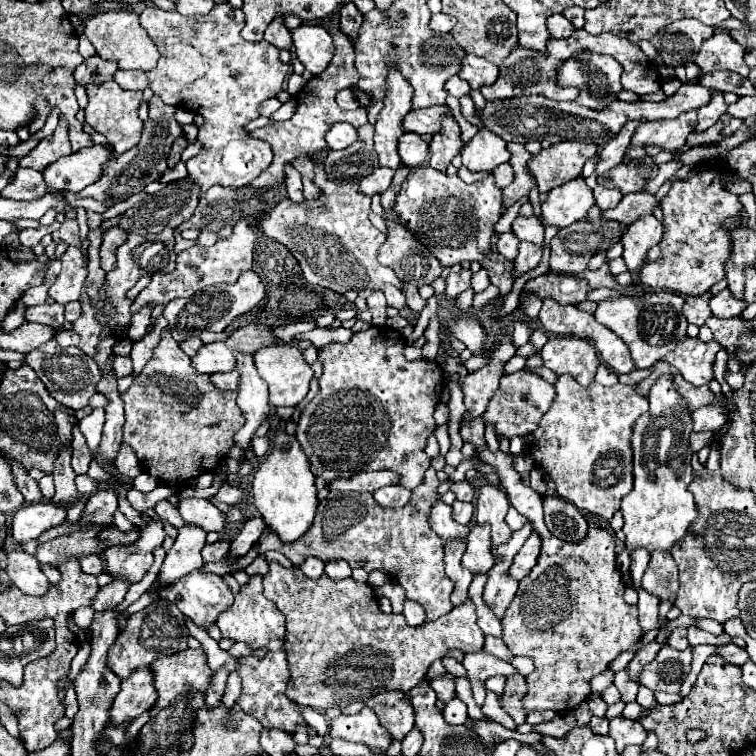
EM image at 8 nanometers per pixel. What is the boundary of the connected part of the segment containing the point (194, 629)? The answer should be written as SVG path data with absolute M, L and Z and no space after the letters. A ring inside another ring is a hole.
M186 620L186 624L190 626L190 634L192 634L200 644L204 644L204 646L202 646L202 650L206 652L206 656L208 656L208 666L210 666L212 670L218 670L218 668L226 668L228 672L236 670L238 660L236 660L236 658L232 658L228 652L220 650L218 642L216 642L216 640L212 640L212 638L208 636L208 632L206 632L206 630L198 630L198 626L194 626L190 620Z

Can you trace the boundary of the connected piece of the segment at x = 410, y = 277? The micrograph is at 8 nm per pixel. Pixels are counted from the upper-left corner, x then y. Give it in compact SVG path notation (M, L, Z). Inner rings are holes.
M408 166L398 168L390 188L382 194L382 206L384 206L384 220L386 220L386 226L388 226L388 238L386 238L386 244L382 244L382 248L378 252L378 262L388 266L388 268L392 268L402 282L406 282L406 284L410 284L414 288L422 288L424 284L432 284L440 276L442 266L440 266L440 262L428 250L422 250L422 244L404 226L398 226L394 222L394 214L390 214L390 206L394 206L394 198L396 198L398 190L400 190L400 186L406 180L408 174L410 174Z

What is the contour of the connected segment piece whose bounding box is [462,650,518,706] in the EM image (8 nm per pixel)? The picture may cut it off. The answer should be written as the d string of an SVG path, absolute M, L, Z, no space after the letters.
M480 650L480 652L474 652L474 654L464 654L464 668L466 668L466 678L470 680L470 686L472 686L472 692L474 692L474 702L478 706L482 706L484 698L486 698L486 686L484 682L494 676L494 674L502 674L502 676L512 676L512 674L518 674L518 670L496 658L496 656L490 656L488 652Z

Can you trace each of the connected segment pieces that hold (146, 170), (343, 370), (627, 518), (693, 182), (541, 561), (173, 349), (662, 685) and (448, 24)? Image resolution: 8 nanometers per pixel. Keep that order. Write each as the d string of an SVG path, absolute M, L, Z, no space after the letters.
M154 96L150 100L150 120L144 122L142 140L138 142L138 146L134 150L124 152L122 156L116 156L114 162L108 162L102 178L94 186L88 186L86 190L82 190L78 194L66 192L66 200L70 200L70 206L66 206L68 208L66 218L76 218L76 208L72 208L72 202L76 202L80 198L94 198L94 200L104 202L110 208L110 206L126 200L128 196L144 190L146 184L158 180L160 174L166 170L166 158L168 158L172 142L182 136L182 128L176 122L174 112L176 112L176 106L166 106L158 96Z
M372 326L370 330L366 332L356 332L348 344L326 344L318 350L318 360L324 368L322 376L320 376L320 392L318 396L312 398L312 402L304 408L304 412L300 414L300 422L298 422L298 430L296 430L296 440L300 442L304 454L308 456L310 464L312 464L312 472L314 476L322 476L326 482L334 480L334 478L348 478L348 476L354 476L358 472L374 472L374 470L390 470L390 472L396 472L400 474L400 484L402 488L408 488L408 490L414 490L418 486L418 482L422 482L424 478L424 472L430 468L430 458L424 454L424 448L426 448L426 440L430 434L434 434L436 430L436 424L434 424L434 408L436 408L436 402L440 402L440 394L442 394L442 384L444 384L444 372L438 368L436 362L430 362L430 360L412 360L408 362L404 358L404 336L394 330L394 328L388 328L388 326Z
M670 376L658 378L658 382L652 386L648 394L650 410L638 418L634 424L632 434L632 446L634 446L634 488L632 492L622 500L622 514L624 514L624 534L626 534L626 548L664 548L664 552L670 552L672 546L686 536L688 526L696 520L698 508L694 502L694 494L688 492L688 484L692 482L692 450L688 436L692 432L692 420L690 412L686 410L686 402L678 398L676 390L672 388Z
M708 162L688 178L674 182L668 194L662 198L660 208L664 212L664 242L660 242L662 254L656 262L646 264L640 270L642 284L656 290L674 290L682 296L700 296L720 280L724 280L724 266L732 254L732 232L740 228L742 202L738 194L726 190L724 178L736 176L726 170L722 162Z
M482 450L482 454L478 454L486 464L494 466L498 470L498 476L502 480L502 488L508 494L510 504L528 518L528 522L532 524L534 532L540 536L542 540L542 552L538 556L536 566L532 568L532 572L520 582L518 586L518 594L514 596L512 604L506 610L506 616L502 618L502 626L504 626L504 642L510 648L510 652L514 656L528 656L534 660L534 672L526 676L528 682L528 694L524 698L524 710L532 712L532 710L554 710L554 712L566 712L566 710L574 710L580 702L584 702L590 696L590 680L604 672L608 668L608 664L624 650L628 650L630 646L634 646L640 636L640 624L638 624L638 608L630 606L624 602L624 582L622 582L622 574L616 568L616 542L614 542L614 534L610 528L604 528L598 524L596 516L588 518L588 532L584 536L584 540L580 542L564 542L556 536L550 534L550 530L544 524L542 518L542 498L536 490L532 490L530 486L522 484L520 474L512 470L512 456L504 454L504 452L490 452L490 450Z
M168 328L162 330L162 340L154 348L152 360L144 366L144 370L128 388L128 392L122 394L122 400L126 412L122 444L132 446L144 472L156 476L160 482L166 484L186 482L198 478L204 472L218 472L228 456L228 450L236 446L234 442L236 432L246 424L246 418L236 402L236 390L234 392L218 390L210 382L208 374L198 372L192 366L190 358L182 352L180 344L170 336Z
M666 646L658 652L658 656L642 670L640 684L648 686L650 690L662 690L662 692L678 692L686 676L690 674L692 662L692 648L678 652L678 650L666 650Z
M444 12L432 14L432 18L430 18L430 28L436 32L450 32L454 28L454 24L456 24L456 18L448 16Z

